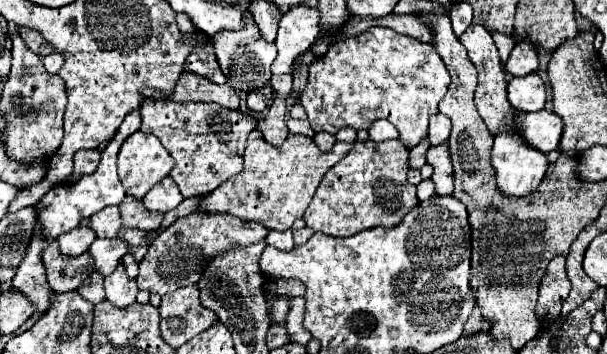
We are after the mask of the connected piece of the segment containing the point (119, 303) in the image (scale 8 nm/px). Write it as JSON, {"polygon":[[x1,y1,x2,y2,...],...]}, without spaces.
{"polygon":[[119,265,111,275,107,275,103,285,105,285,107,301,111,301,115,307,125,309,125,307,135,303,135,295,139,289,137,289,135,279,127,277,123,265]]}

